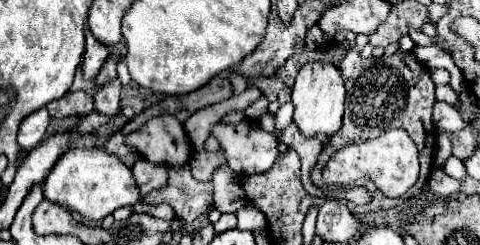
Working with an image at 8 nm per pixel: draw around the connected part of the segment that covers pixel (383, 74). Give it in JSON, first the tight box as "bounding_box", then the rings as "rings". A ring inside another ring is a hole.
{"bounding_box":[326,49,436,211],"rings":[[[350,49],[342,63],[338,65],[346,83],[346,109],[344,109],[344,121],[342,129],[336,133],[336,137],[330,139],[326,145],[330,153],[336,153],[344,145],[352,145],[358,141],[370,141],[376,139],[378,135],[398,127],[404,129],[412,141],[416,143],[420,151],[420,177],[418,183],[408,191],[404,197],[390,199],[376,191],[372,195],[372,201],[364,207],[370,207],[370,211],[380,211],[380,209],[390,209],[402,205],[406,199],[414,197],[420,189],[420,185],[426,181],[432,169],[432,155],[434,155],[434,145],[436,145],[436,127],[432,121],[432,107],[434,107],[434,83],[430,79],[428,69],[412,55],[404,51],[396,51],[394,55],[384,55],[380,59],[364,59],[356,49]]]}

